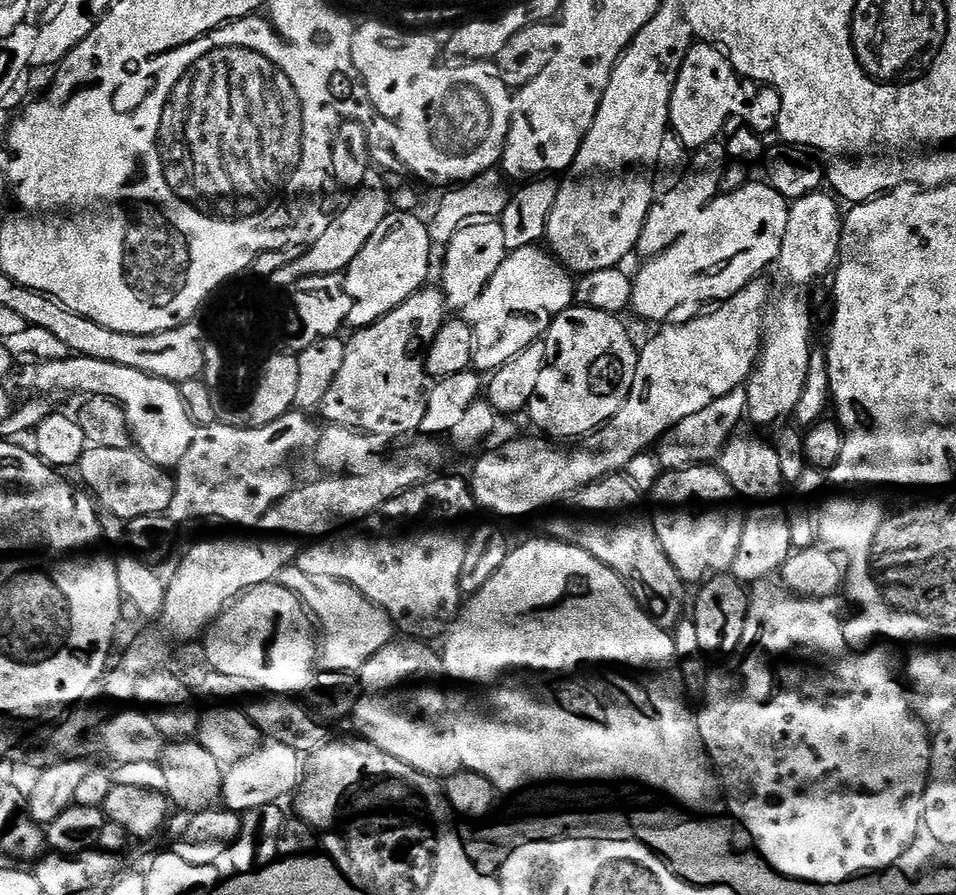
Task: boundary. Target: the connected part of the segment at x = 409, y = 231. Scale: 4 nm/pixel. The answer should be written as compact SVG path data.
M392 210L386 218L382 218L378 230L374 230L371 243L360 254L360 260L356 260L348 279L349 291L356 301L346 323L349 329L355 330L372 324L425 287L427 280L424 279L432 264L434 245L427 223L418 217L416 212Z

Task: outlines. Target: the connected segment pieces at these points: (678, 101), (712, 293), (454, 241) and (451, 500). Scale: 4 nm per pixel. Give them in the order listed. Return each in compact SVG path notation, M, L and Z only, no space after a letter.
M694 46L689 50L682 62L668 111L671 131L676 133L685 148L701 148L703 144L708 144L721 135L719 132L727 126L728 119L736 108L739 82L741 83L736 69L719 47Z
M767 182L744 184L733 192L726 192L717 195L715 200L704 207L702 214L698 214L698 222L694 222L686 234L682 234L657 256L643 261L640 273L635 273L632 282L631 311L636 311L644 320L667 321L667 316L678 311L683 304L711 305L713 302L729 300L738 290L757 279L763 268L771 264L773 267L779 261L782 238L786 238L789 201Z
M486 216L470 217L459 226L443 249L444 269L440 272L439 283L442 285L445 305L449 309L467 309L490 282L494 270L502 266L509 251L506 246L506 234L502 234L499 219Z
M436 476L433 480L427 480L389 497L374 512L352 526L357 528L349 527L309 543L300 549L300 555L294 561L300 572L329 576L353 584L367 600L374 601L387 612L393 625L399 631L400 628L404 631L401 633L412 638L428 638L431 632L438 631L440 627L441 631L460 611L460 574L462 558L468 545L466 529L473 523L472 515L478 512L471 483L465 477L463 480L460 476Z

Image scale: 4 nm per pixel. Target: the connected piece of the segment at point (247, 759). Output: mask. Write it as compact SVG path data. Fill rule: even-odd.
M265 739L250 754L229 765L221 777L221 801L225 809L243 814L250 809L275 804L286 794L291 795L302 779L302 758L296 748L278 740Z

